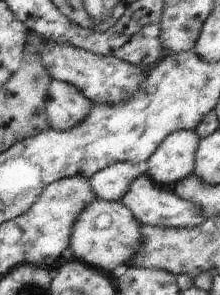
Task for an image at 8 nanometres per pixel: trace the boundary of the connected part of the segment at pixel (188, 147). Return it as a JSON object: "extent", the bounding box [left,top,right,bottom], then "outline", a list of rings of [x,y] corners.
{"extent":[145,130,199,189],"outline":[[[195,130],[170,133],[148,159],[149,169],[145,174],[153,183],[171,189],[193,174],[199,141]]]}

